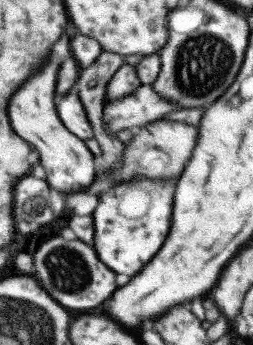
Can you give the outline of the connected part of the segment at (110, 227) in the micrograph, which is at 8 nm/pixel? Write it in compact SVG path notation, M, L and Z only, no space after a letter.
M144 176L116 184L110 188L109 192L106 192L106 194L99 198L98 207L91 214L96 230L96 234L94 234L94 250L96 250L98 258L110 270L114 270L116 274L134 276L160 250L160 246L164 244L164 238L170 234L176 183L178 183L178 180L150 180Z

